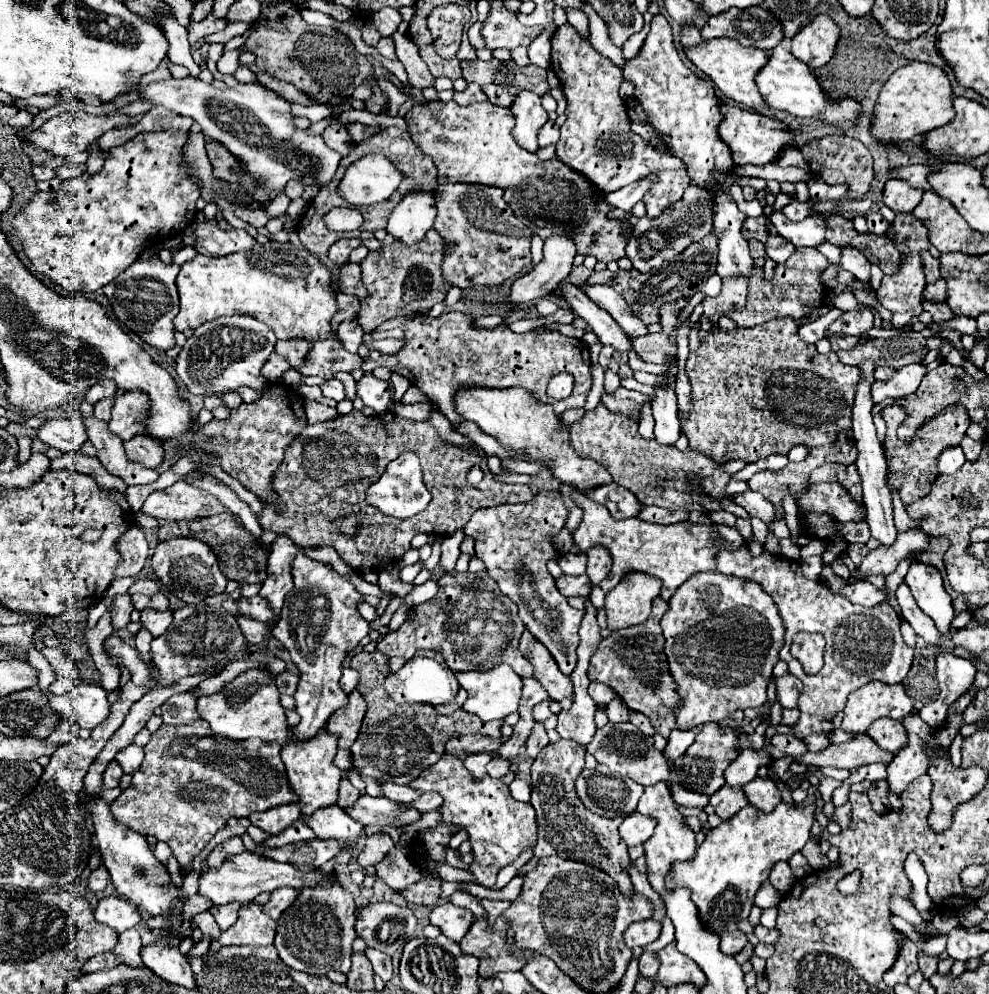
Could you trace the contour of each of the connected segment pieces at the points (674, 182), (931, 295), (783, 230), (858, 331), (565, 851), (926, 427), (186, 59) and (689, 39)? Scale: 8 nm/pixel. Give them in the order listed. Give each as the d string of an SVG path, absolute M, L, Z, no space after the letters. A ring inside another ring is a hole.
M685 169L679 171L659 171L659 183L647 191L643 197L647 205L647 217L657 217L665 207L673 201L681 199L685 187L689 185L689 177Z
M939 281L939 283L933 283L933 285L927 285L925 289L925 299L927 301L933 301L933 303L943 303L947 299L947 283L945 281Z
M777 211L771 215L771 223L777 233L795 247L817 247L825 241L825 223L817 215L809 215L807 219L795 223Z
M869 309L859 311L845 311L839 319L829 325L831 335L863 335L873 327L873 313Z
M555 741L541 749L537 759L531 765L531 805L537 811L539 841L533 849L533 857L541 859L547 855L559 855L573 861L583 861L585 865L595 865L597 869L607 871L619 885L625 897L633 895L633 883L629 877L629 853L627 845L619 839L617 827L621 819L603 819L591 813L577 797L575 779L583 769L585 747L575 745L575 741Z
M959 403L947 405L947 409L943 409L941 415L935 415L935 417L931 417L931 421L923 423L915 431L915 437L909 443L903 443L897 437L897 429L899 429L899 425L903 425L903 417L907 417L907 413L903 413L903 407L893 405L893 407L883 409L883 419L887 423L887 439L885 439L885 457L887 457L887 471L889 471L887 473L887 485L891 489L899 491L899 495L903 499L903 505L909 505L913 501L923 499L929 493L931 483L937 477L937 457L939 457L939 453L945 447L961 443L971 419L969 419L967 409L963 405L959 405ZM893 477L899 479L899 483L893 483Z
M167 19L163 23L163 31L165 31L165 37L169 39L169 59L171 59L171 63L185 65L191 71L191 75L199 75L201 69L191 55L191 45L187 41L187 29L181 27L175 19Z
M687 25L685 29L683 29L683 35L681 35L681 43L685 45L685 47L695 47L695 45L701 45L705 39L701 37L701 33L699 33L699 29L695 27L695 25Z

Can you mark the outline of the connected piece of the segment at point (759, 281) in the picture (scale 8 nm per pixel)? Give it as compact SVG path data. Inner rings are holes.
M749 241L749 249L751 249L751 257L755 259L755 269L753 275L749 277L747 307L741 313L729 315L737 323L737 327L755 327L781 317L793 317L797 325L801 325L801 319L813 307L821 307L829 301L829 295L825 293L825 287L819 281L821 271L827 267L827 259L817 249L797 249L793 257L789 257L785 263L775 267L775 275L771 283L763 281L763 263L765 263L763 245L759 241Z

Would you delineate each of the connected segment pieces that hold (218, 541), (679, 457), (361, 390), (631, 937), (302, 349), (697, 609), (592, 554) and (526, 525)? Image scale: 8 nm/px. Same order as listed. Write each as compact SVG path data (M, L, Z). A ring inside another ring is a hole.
M221 513L215 517L205 517L205 519L193 519L193 521L171 521L171 523L161 523L159 527L159 541L171 539L171 537L195 537L201 539L209 545L215 547L215 551L221 553L223 561L229 565L229 577L235 579L237 583L257 583L261 585L267 575L267 557L269 551L257 541L255 535L239 521L237 515Z
M597 405L593 411L587 411L583 415L581 421L577 421L571 429L569 429L569 439L573 449L581 455L581 457L591 457L593 461L601 463L611 475L613 481L625 489L629 489L631 493L637 495L637 499L643 505L657 505L657 507L665 507L665 509L683 509L683 511L699 511L699 513L711 513L715 509L719 509L719 499L725 497L725 485L729 483L731 475L723 473L709 457L695 453L691 449L687 451L679 451L677 447L665 447L659 445L655 439L643 439L637 433L637 419L627 417L627 415L617 415L611 413L605 405ZM701 497L711 497L711 503L701 503Z
M373 375L361 377L357 381L357 395L363 399L363 403L367 407L371 407L375 413L383 413L387 409L387 405L391 403L393 395L391 395L391 385L389 381L381 381Z
M647 919L641 923L639 921L631 923L627 927L627 931L623 933L623 939L625 939L625 945L629 949L633 949L633 947L645 947L645 945L653 943L659 937L659 933L661 933L661 923Z
M291 339L291 341L277 341L275 345L275 353L281 355L283 359L287 359L291 363L291 367L299 367L303 365L303 361L307 359L307 353L311 351L311 341L303 341L303 339Z
M697 573L695 577L691 577L689 581L685 581L675 595L669 599L669 611L663 615L661 619L661 627L663 627L663 635L665 635L665 655L667 655L667 663L669 663L669 671L671 677L677 683L677 695L679 695L679 705L675 707L675 717L677 717L677 729L681 731L689 731L697 725L703 723L711 723L711 721L721 721L721 719L729 719L735 711L739 709L747 709L747 707L761 707L767 703L767 681L771 677L771 671L775 667L775 663L779 661L779 649L783 647L783 637L785 637L785 625L783 619L779 617L779 611L775 609L775 603L771 601L771 597L753 581L741 579L741 577L731 577L731 575L723 575L723 573Z
M595 545L595 549L587 551L587 559L587 575L593 585L599 585L611 569L611 553L607 553L603 545Z
M537 495L537 499L531 503L499 505L499 507L487 507L475 511L471 521L465 525L465 533L475 539L475 555L483 559L489 577L493 577L499 589L519 605L519 617L525 623L525 627L551 651L559 669L563 669L563 673L569 675L577 665L575 649L579 645L579 625L583 619L583 611L573 609L567 603L567 597L559 593L555 579L547 571L547 561L559 555L551 537L563 529L565 519L567 519L567 507L561 501L555 501L545 495Z

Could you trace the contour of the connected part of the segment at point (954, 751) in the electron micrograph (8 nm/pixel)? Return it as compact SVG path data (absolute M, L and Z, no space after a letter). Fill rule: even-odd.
M958 733L950 746L951 762L956 767L959 767L961 765L961 746L963 739L963 736L960 733Z

